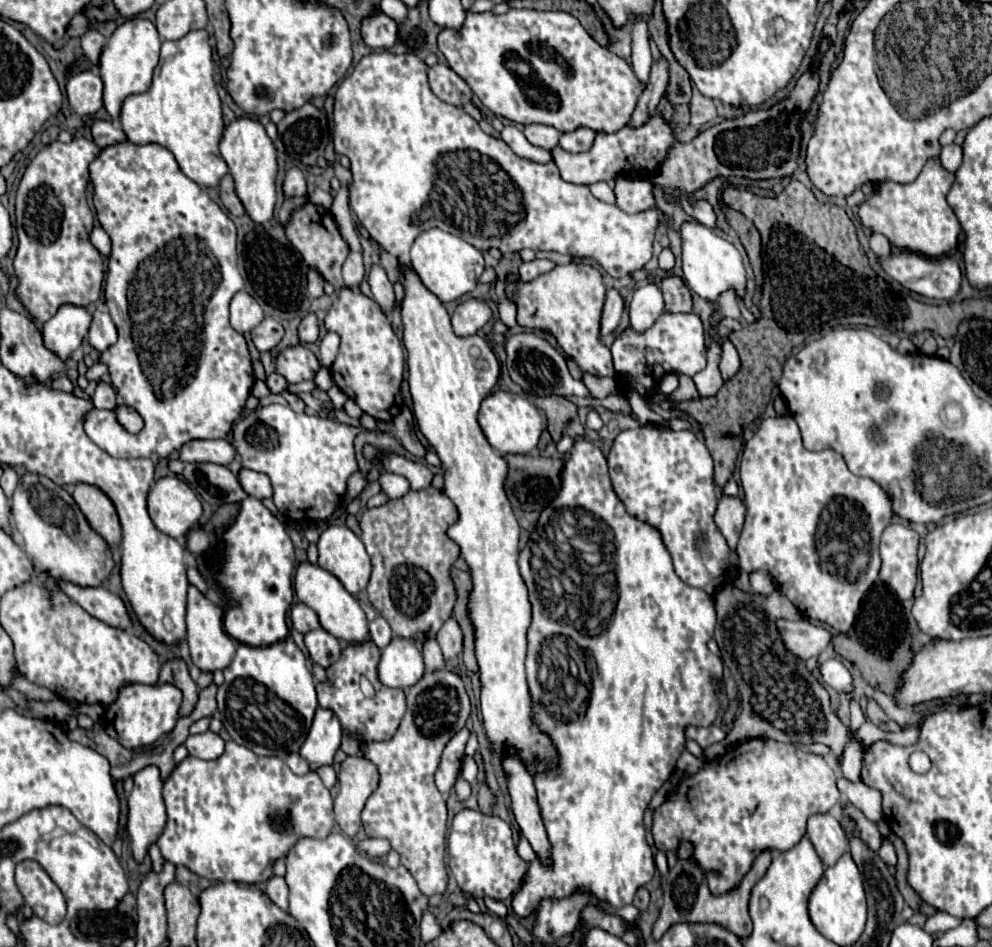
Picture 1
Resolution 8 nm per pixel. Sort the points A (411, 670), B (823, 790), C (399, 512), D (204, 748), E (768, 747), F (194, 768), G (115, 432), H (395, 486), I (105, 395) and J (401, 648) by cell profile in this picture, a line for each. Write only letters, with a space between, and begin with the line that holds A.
A J
B E
C
D
F
G
H
I

